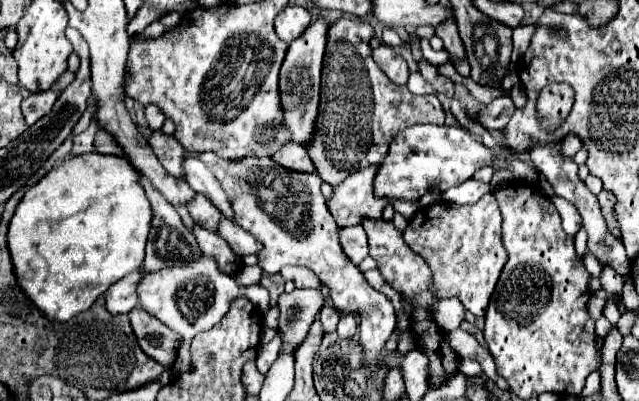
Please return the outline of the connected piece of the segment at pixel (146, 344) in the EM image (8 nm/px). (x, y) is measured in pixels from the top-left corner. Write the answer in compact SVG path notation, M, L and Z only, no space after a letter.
M135 307L129 313L129 319L139 347L163 367L171 367L177 359L177 343L181 341L181 335L173 333L167 325L145 313L141 307Z

